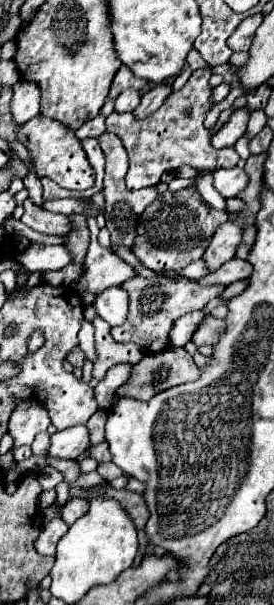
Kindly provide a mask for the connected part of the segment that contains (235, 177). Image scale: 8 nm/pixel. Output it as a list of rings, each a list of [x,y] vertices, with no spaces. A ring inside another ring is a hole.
[[[240,167],[220,169],[214,173],[214,187],[226,199],[236,197],[240,191],[244,191],[246,185],[248,185],[248,175]]]

